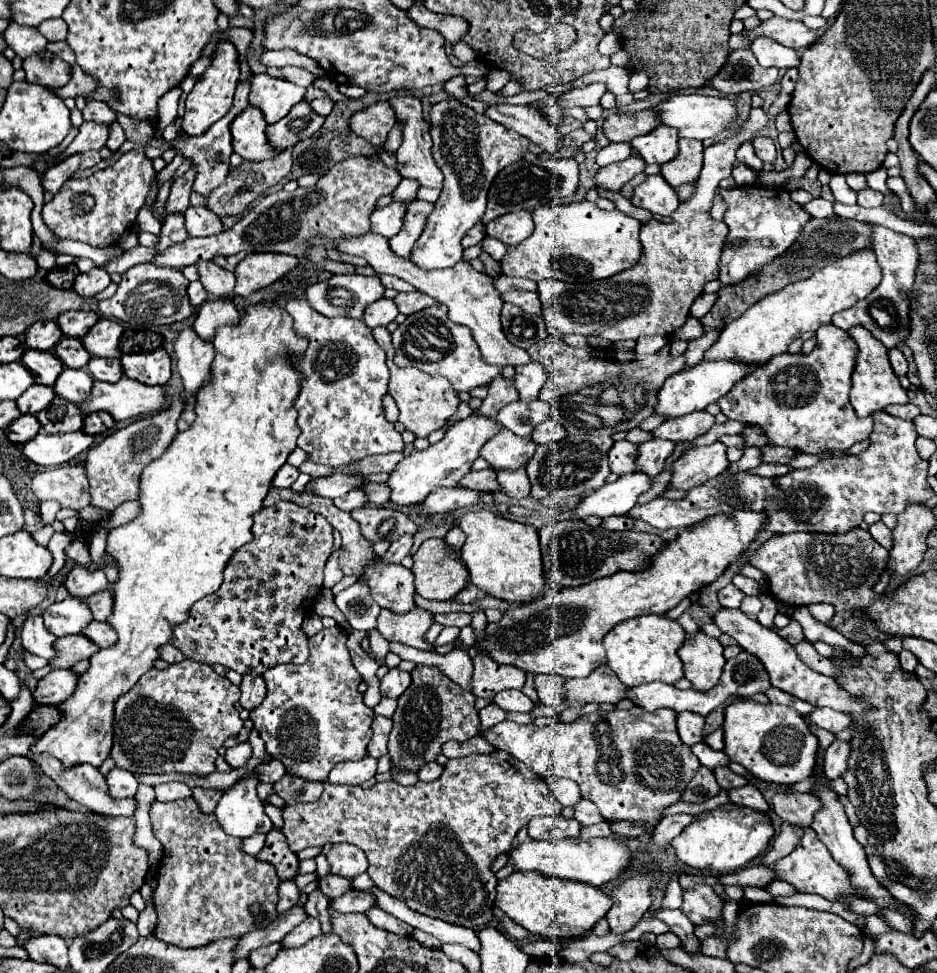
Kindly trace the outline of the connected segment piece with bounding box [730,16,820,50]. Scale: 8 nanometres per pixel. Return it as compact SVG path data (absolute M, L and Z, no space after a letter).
M770 18L766 22L762 22L760 28L754 28L754 30L748 30L744 36L730 36L730 48L732 50L738 50L738 48L744 48L748 42L752 42L754 38L758 36L768 36L768 38L774 38L778 40L780 44L786 44L786 46L792 46L796 50L802 50L802 48L808 48L812 44L816 44L820 40L818 32L816 30L810 30L804 22L798 22L798 20L786 20L786 18Z

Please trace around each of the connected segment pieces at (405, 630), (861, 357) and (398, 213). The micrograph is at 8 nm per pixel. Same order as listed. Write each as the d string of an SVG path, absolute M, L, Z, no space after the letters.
M414 606L406 614L396 614L392 610L380 610L376 628L390 642L396 640L396 642L402 642L414 648L432 650L434 644L424 640L424 634L430 630L432 624L434 624L434 614L420 606Z
M850 328L848 334L858 342L858 358L856 358L856 370L852 376L852 392L850 392L850 402L860 418L872 416L878 410L884 410L890 404L908 404L908 390L902 388L898 382L898 376L894 374L890 360L888 360L888 348L876 340L866 328Z
M392 202L386 208L378 208L370 216L370 232L392 238L394 234L398 234L398 228L402 226L404 212L406 212L406 204L398 204L398 202Z

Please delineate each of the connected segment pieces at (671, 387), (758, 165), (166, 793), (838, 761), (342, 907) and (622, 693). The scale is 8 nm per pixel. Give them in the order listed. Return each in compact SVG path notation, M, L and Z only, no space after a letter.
M702 360L692 368L686 368L682 372L676 372L674 376L666 378L664 386L658 392L658 408L656 414L662 414L666 418L684 416L696 410L704 410L708 404L718 402L722 396L726 396L734 384L750 376L756 368L762 364L752 362L740 362L740 360Z
M744 142L744 144L738 148L736 158L738 158L738 162L746 164L748 168L752 168L752 170L756 170L756 172L762 172L762 164L764 164L764 162L756 156L756 152L754 152L754 148L752 148L750 142Z
M168 782L168 784L158 784L154 786L156 798L160 802L170 802L170 800L180 800L188 798L192 794L192 788L188 784L178 784L178 782Z
M832 742L826 752L822 754L822 776L826 780L836 780L846 770L846 760L850 754L848 742Z
M350 890L342 898L332 900L332 906L338 912L366 912L366 910L374 908L374 904L376 904L374 894L360 892L360 890Z
M608 664L598 666L586 678L572 678L566 682L566 700L568 704L576 702L620 702L628 696L628 686L624 686L618 676L610 670Z

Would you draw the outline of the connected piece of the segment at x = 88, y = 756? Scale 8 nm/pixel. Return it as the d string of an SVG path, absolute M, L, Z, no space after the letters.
M278 300L278 304L274 306L266 306L266 304L258 304L258 306L250 306L246 310L246 316L242 316L242 324L238 326L222 326L218 328L216 332L216 338L214 338L214 348L216 348L216 356L214 356L214 362L212 362L212 372L214 372L214 380L210 382L210 386L206 384L206 388L202 388L202 392L198 392L196 396L196 420L192 424L192 428L184 430L184 432L178 432L176 438L174 438L174 444L164 452L164 456L160 456L158 460L154 460L152 464L148 464L140 476L140 504L142 504L142 512L140 516L136 516L132 522L124 524L124 526L118 526L118 528L112 528L110 534L108 534L108 546L106 546L106 554L114 556L118 566L120 566L120 578L116 584L112 584L112 592L114 592L114 612L110 616L110 624L114 626L114 630L118 632L118 644L114 644L114 648L106 648L106 650L100 650L96 652L92 658L90 658L90 668L80 676L78 680L78 688L74 692L74 696L62 704L58 704L58 708L64 710L64 718L54 726L50 728L32 748L32 752L48 752L50 756L58 758L64 766L74 766L74 764L94 764L96 768L110 756L110 750L112 750L112 718L114 718L114 700L128 692L136 682L138 678L148 672L152 668L152 662L158 658L158 646L166 644L172 636L172 628L180 622L184 622L188 618L188 610L190 606L216 592L222 584L222 568L226 566L226 560L230 560L230 556L234 554L234 550L238 550L240 546L244 546L246 542L252 540L252 516L262 508L262 500L266 496L266 492L272 488L272 480L278 472L278 468L282 468L282 464L286 464L286 458L288 454L296 448L296 440L298 440L298 426L296 426L296 408L294 408L294 396L298 394L298 388L300 388L300 372L294 370L290 366L290 360L288 356L292 352L298 352L302 354L306 350L306 338L298 338L292 330L292 320L290 320L290 314L282 308L282 302Z

